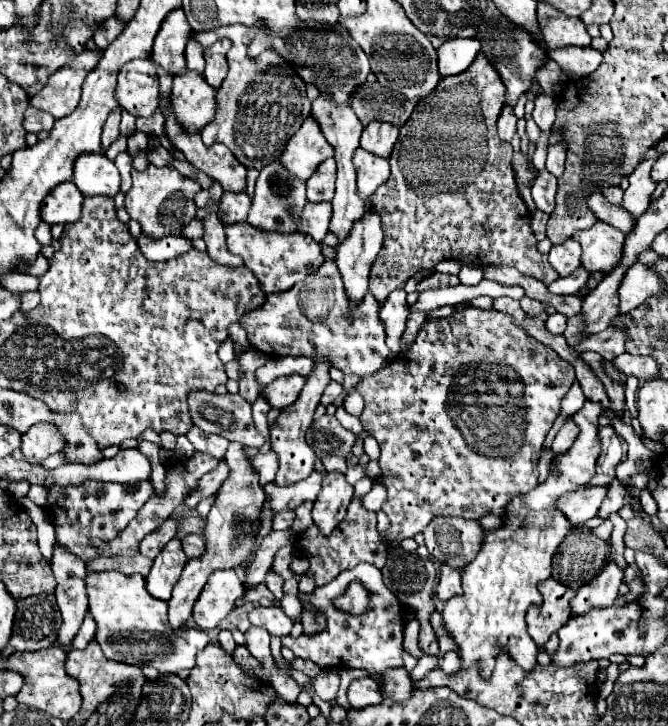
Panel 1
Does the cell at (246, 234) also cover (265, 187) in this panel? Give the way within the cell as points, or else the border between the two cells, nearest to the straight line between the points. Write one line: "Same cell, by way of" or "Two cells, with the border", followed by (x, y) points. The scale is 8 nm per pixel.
Two cells, with the border (246, 220), (248, 223), (251, 223), (254, 227), (259, 227), (260, 229), (274, 230), (282, 233), (299, 232)

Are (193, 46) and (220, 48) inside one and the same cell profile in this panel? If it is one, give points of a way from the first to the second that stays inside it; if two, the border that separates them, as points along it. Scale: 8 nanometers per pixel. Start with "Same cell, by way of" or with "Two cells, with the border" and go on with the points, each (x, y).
Two cells, with the border (203, 74), (205, 69), (205, 59), (203, 56), (204, 48)

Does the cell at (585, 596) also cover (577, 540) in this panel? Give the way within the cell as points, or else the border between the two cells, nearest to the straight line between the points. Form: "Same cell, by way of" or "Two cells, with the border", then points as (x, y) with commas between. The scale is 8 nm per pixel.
Two cells, with the border (575, 592), (577, 588), (581, 587), (581, 584), (592, 580), (593, 576), (600, 572), (605, 558), (609, 555), (609, 547), (605, 541)

